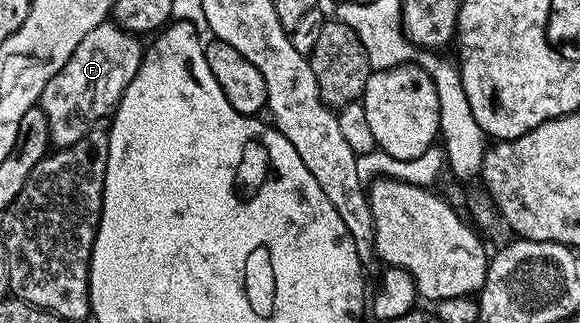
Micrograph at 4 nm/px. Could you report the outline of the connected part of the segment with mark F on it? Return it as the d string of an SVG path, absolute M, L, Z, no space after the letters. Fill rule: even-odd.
M113 21L101 23L84 37L84 41L80 41L80 45L76 45L76 53L65 59L55 70L52 81L44 85L40 100L42 112L48 117L50 142L55 148L61 149L80 141L80 137L95 130L97 119L105 115L107 118L113 112L132 77L136 77L143 54L143 40L123 31Z

